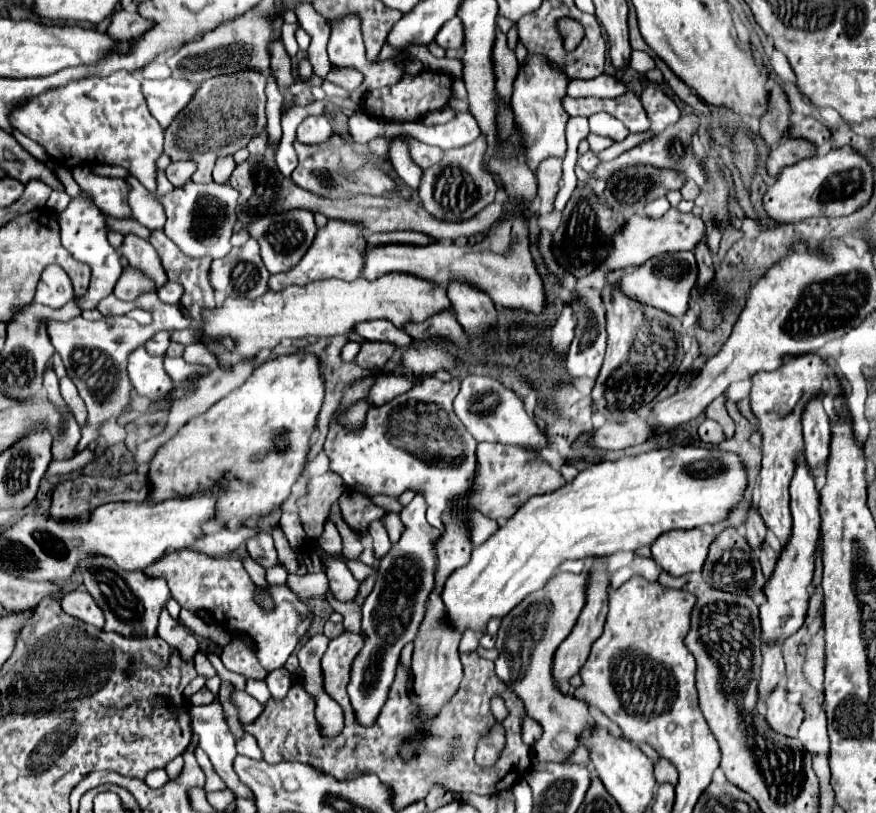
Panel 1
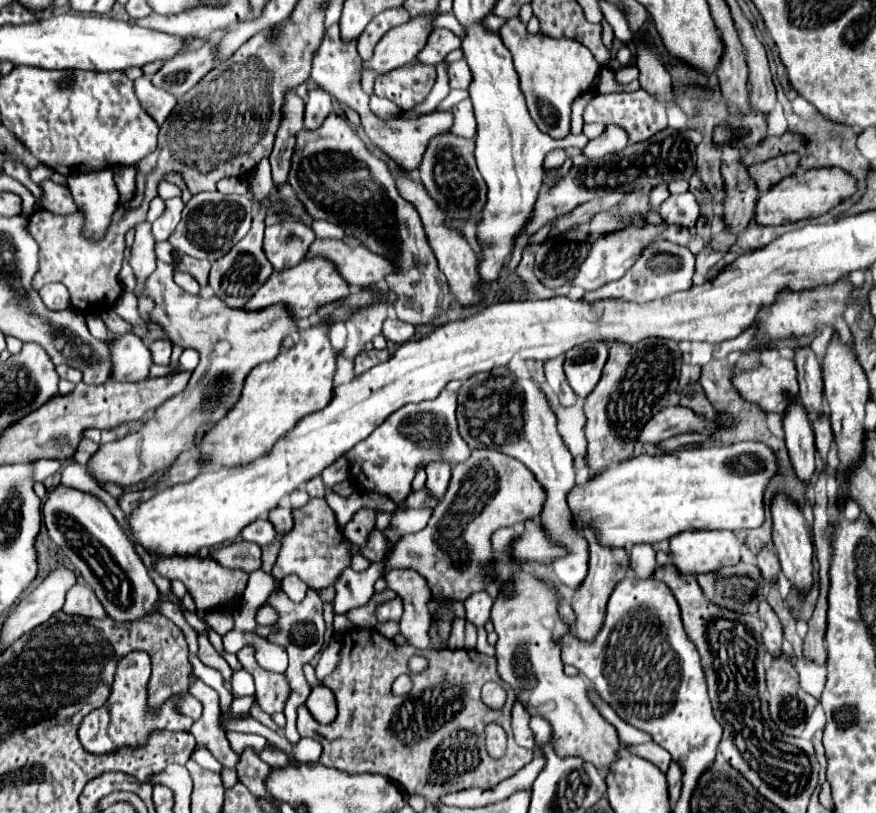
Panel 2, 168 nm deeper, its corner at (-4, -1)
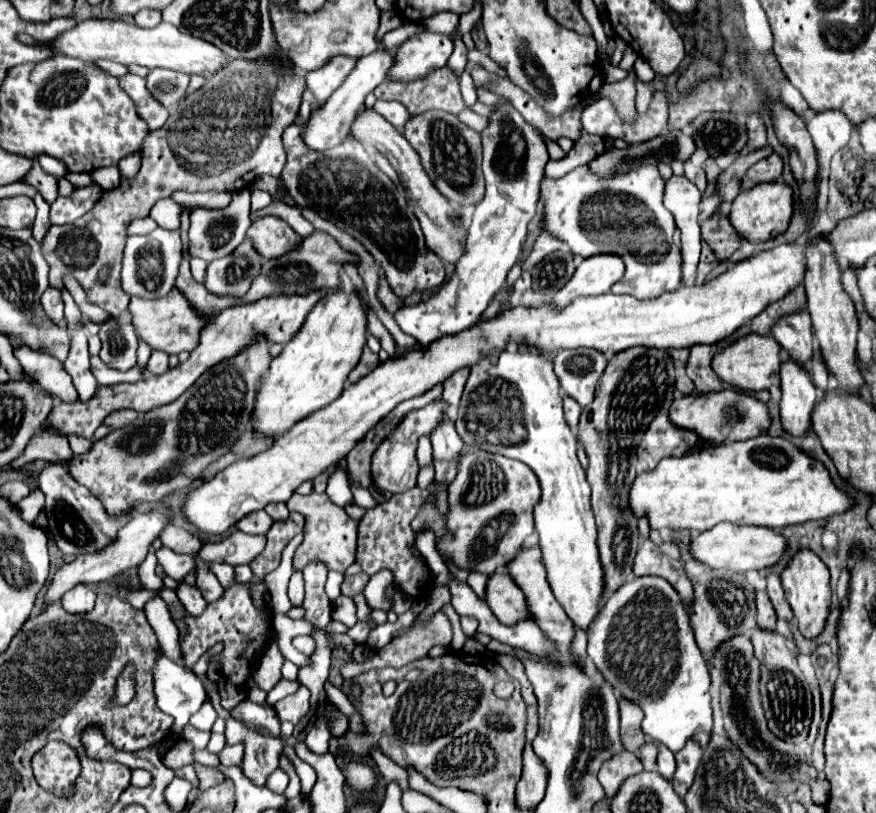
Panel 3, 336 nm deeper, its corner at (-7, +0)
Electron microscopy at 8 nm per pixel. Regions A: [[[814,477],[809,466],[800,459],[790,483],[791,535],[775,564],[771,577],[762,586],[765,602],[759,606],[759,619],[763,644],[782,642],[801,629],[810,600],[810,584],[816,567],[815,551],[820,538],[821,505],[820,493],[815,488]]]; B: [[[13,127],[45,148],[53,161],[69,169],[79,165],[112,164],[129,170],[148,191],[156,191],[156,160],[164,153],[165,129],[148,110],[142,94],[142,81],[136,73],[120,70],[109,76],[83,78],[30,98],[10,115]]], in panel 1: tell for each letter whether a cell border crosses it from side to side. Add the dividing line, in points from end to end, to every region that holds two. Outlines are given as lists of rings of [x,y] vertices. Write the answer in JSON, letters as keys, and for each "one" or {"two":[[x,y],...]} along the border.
{"A":"one","B":"one"}

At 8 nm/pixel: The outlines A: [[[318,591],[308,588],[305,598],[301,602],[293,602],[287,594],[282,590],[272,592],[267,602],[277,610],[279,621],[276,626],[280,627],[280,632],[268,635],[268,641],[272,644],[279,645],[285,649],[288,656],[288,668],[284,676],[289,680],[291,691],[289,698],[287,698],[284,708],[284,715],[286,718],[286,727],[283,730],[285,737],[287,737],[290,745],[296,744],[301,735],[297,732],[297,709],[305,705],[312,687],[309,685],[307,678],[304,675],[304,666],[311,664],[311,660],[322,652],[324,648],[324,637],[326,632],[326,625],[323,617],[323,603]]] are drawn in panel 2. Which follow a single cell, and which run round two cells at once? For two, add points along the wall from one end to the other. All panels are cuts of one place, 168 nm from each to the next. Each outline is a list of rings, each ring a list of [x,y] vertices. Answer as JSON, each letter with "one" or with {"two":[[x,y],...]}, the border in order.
{"A":"one"}

